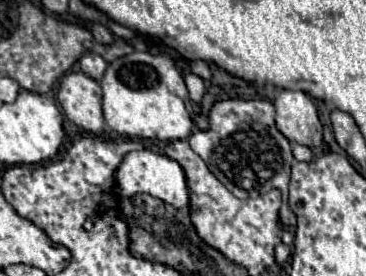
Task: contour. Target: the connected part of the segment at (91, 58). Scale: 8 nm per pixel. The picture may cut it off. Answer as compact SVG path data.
M87 51L87 53L79 59L79 67L81 67L81 71L83 71L85 75L89 75L91 79L101 81L101 77L103 77L103 73L105 73L105 69L107 69L107 63L105 63L97 53Z

